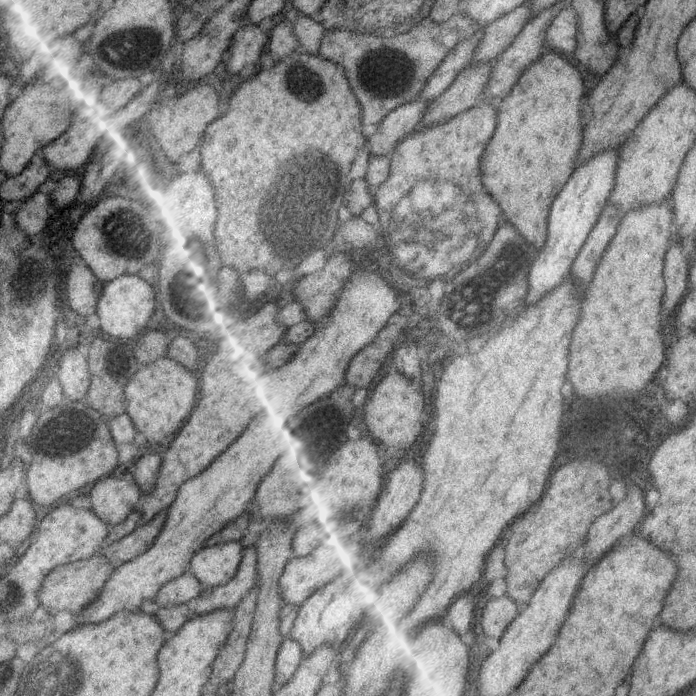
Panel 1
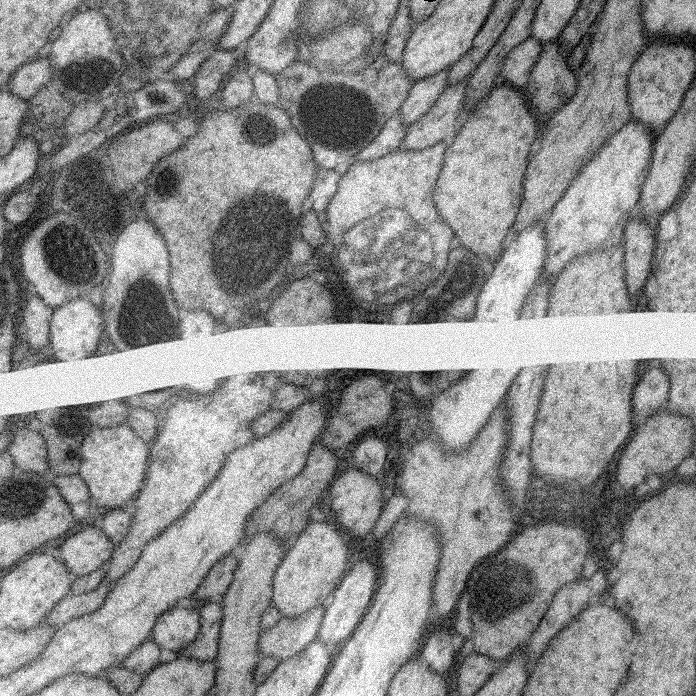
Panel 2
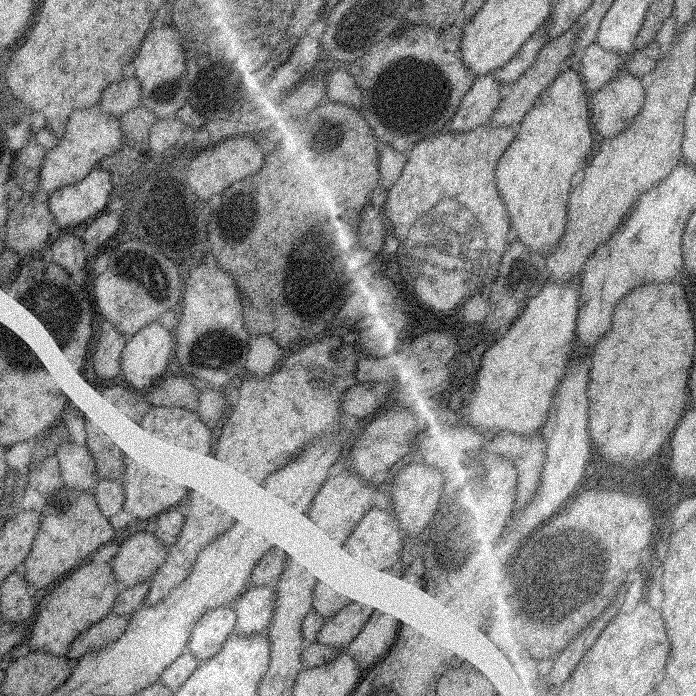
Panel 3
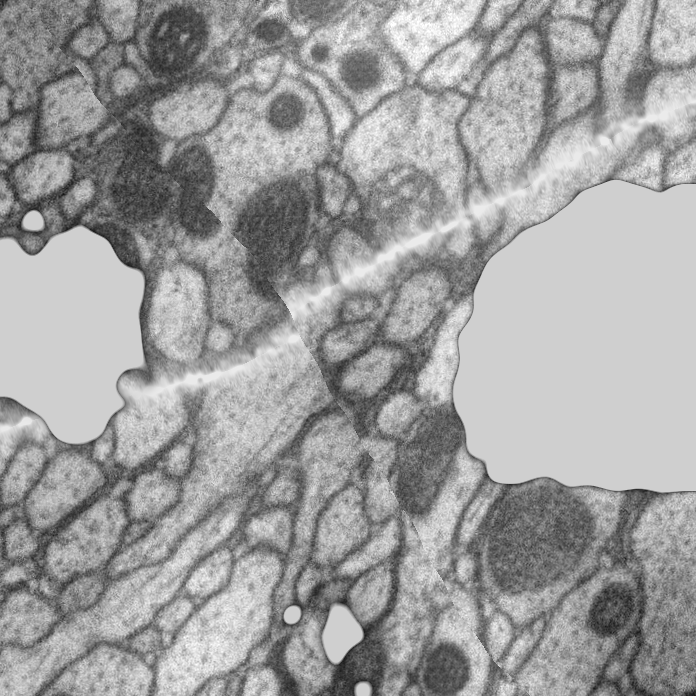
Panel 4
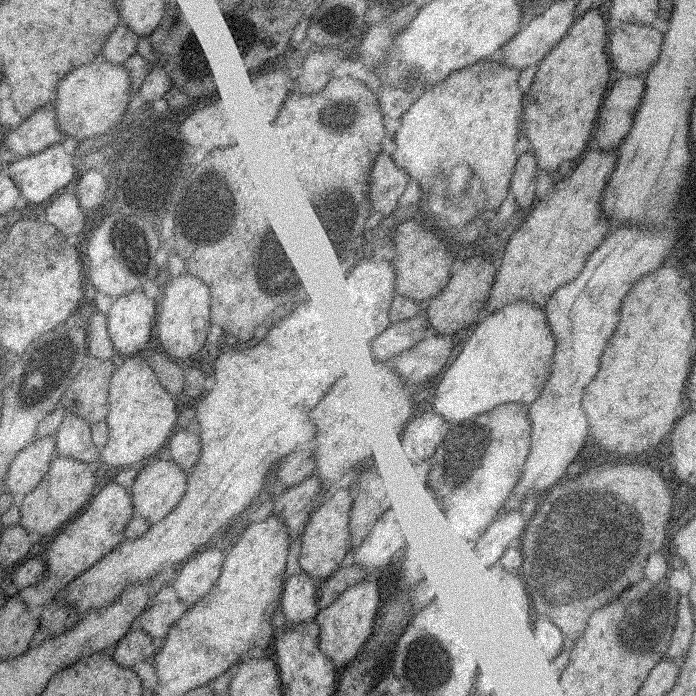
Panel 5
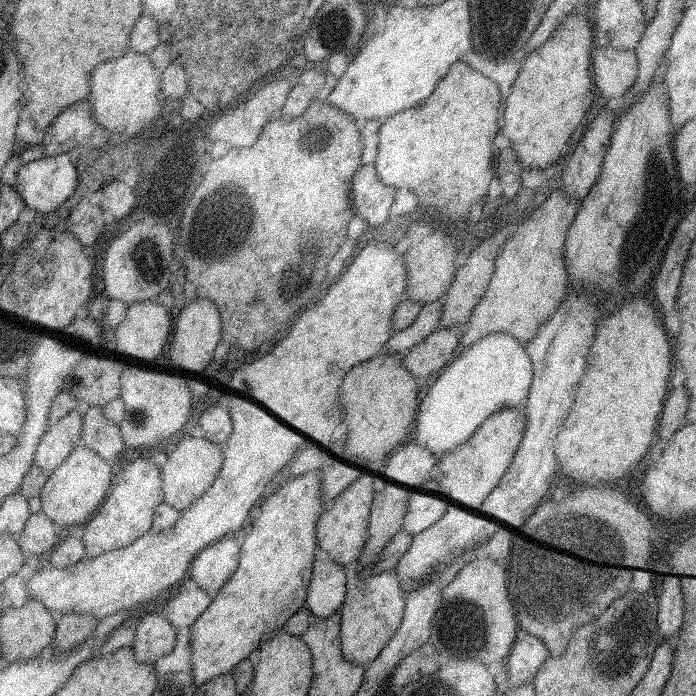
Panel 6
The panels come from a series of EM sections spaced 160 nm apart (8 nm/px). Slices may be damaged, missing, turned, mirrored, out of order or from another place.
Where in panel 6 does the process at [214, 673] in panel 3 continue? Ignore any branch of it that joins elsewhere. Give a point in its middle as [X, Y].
[278, 557]

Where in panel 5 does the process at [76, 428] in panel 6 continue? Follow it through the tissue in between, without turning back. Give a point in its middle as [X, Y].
[28, 471]

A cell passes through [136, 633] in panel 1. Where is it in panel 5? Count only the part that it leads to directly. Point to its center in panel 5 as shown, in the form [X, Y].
[101, 687]

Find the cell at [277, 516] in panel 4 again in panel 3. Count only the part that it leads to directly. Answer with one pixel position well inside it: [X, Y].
[257, 606]

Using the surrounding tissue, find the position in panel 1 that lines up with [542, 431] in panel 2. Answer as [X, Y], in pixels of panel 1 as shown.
[579, 362]

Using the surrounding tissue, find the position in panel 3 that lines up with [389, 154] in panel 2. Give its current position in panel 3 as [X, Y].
[457, 141]

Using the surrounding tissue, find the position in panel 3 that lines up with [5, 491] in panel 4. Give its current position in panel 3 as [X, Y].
[7, 555]

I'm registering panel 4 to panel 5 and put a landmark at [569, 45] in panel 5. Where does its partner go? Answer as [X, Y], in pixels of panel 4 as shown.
[513, 51]

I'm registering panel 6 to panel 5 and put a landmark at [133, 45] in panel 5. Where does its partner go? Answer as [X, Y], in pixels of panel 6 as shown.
[147, 43]

